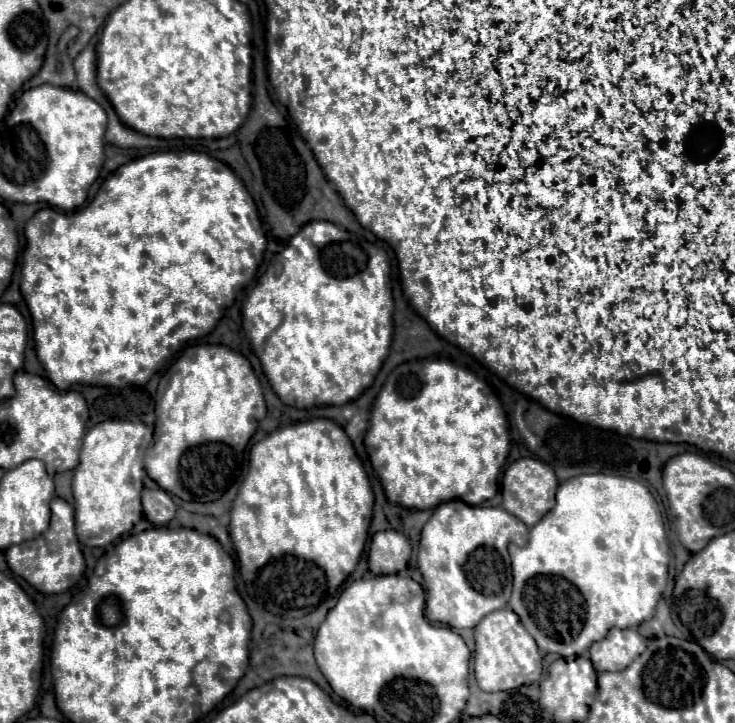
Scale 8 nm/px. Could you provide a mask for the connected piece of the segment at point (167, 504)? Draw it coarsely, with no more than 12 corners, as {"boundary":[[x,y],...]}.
{"boundary":[[164,490],[142,492],[144,516],[166,526],[176,514],[176,504]]}

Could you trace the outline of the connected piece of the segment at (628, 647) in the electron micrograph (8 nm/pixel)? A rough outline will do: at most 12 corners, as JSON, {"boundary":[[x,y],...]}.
{"boundary":[[610,628],[590,646],[598,672],[624,670],[646,640],[634,628]]}

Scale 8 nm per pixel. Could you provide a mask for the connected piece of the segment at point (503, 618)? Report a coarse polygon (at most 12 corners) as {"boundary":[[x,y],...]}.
{"boundary":[[510,608],[474,628],[484,692],[542,676],[540,648]]}

